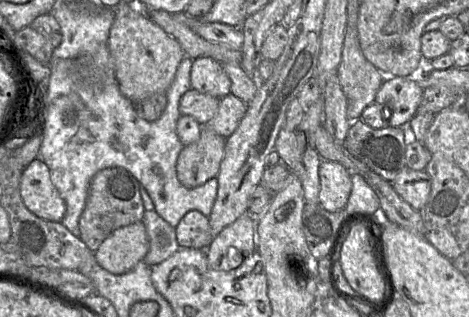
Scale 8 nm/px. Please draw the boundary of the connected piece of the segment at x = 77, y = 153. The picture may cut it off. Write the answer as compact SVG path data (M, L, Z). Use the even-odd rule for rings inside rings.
M188 56L181 60L166 92L167 105L162 115L156 121L149 122L138 116L135 104L120 92L115 72L110 67L91 67L90 64L77 62L75 59L52 57L47 93L43 96L43 129L39 158L48 166L51 181L66 203L66 212L61 223L73 235L80 236L79 218L85 207L92 178L98 171L108 167L128 170L146 189L157 214L174 228L191 210L200 211L206 217L210 216L218 192L217 178L195 188L186 188L180 183L176 173L177 159L184 147L176 132L177 121L181 116L179 100L191 89L192 63L193 59ZM155 167L159 167L160 173L154 172Z

